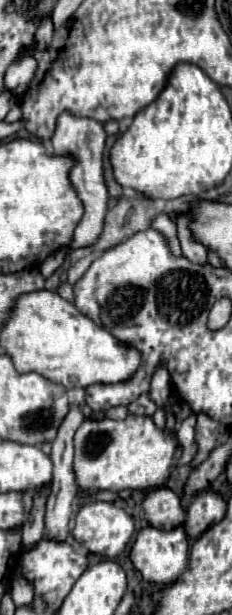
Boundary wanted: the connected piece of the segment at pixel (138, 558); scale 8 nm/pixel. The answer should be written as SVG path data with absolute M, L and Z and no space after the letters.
M150 526L142 528L136 534L136 540L132 544L130 560L146 582L154 582L154 584L172 584L172 582L176 582L176 578L188 568L188 540L186 540L184 528L178 526L170 532L150 528Z

